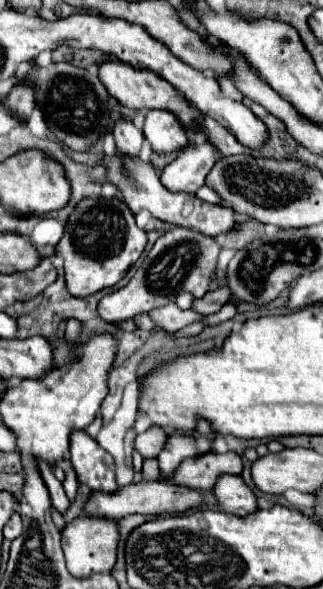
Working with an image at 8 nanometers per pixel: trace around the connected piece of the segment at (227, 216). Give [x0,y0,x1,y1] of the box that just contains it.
[100,152,234,236]

